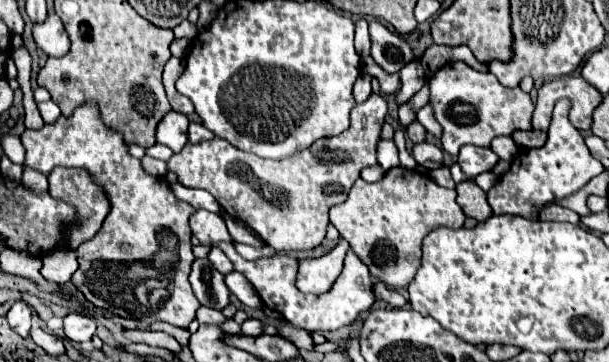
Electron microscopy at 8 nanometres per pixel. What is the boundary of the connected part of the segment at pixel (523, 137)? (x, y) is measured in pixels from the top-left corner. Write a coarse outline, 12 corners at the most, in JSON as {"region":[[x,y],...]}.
{"region":[[543,130],[513,132],[523,148],[541,148],[547,140]]}

